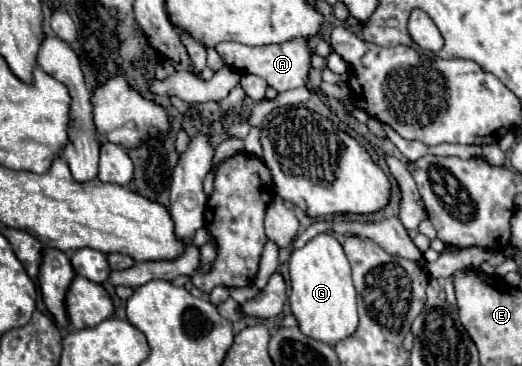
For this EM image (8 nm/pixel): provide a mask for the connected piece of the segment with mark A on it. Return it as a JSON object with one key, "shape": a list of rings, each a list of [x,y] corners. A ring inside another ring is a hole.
{"shape":[[[294,38],[292,42],[270,44],[270,46],[246,46],[240,42],[222,42],[216,46],[216,52],[222,56],[222,60],[228,66],[232,66],[240,72],[262,76],[276,92],[304,86],[308,82],[308,72],[312,68],[312,64],[310,64],[312,52],[310,52],[306,38]]]}

